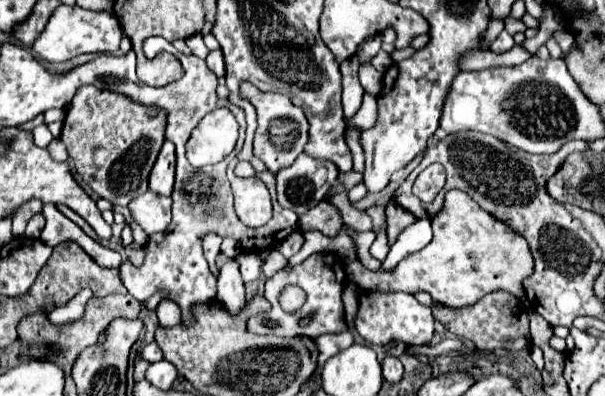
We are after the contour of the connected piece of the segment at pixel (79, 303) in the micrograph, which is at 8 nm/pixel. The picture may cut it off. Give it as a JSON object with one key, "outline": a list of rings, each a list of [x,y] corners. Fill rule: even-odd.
{"outline":[[[87,289],[85,291],[79,291],[67,305],[63,307],[55,307],[49,317],[55,325],[61,325],[61,323],[71,323],[71,321],[77,321],[77,317],[83,315],[83,309],[85,309],[85,303],[89,299],[89,293]]]}

